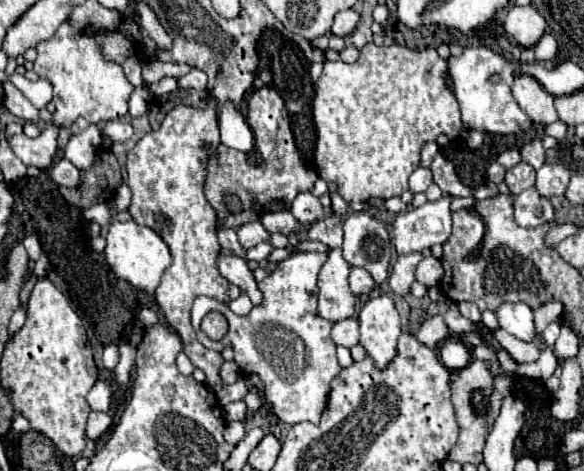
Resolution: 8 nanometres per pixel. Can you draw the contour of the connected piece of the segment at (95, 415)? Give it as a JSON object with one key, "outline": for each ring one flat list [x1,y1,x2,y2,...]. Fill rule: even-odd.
{"outline":[[91,411,86,422,86,436,90,440,98,440,109,428,109,423,111,417,108,413]]}

